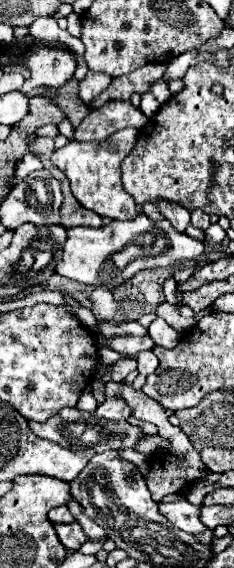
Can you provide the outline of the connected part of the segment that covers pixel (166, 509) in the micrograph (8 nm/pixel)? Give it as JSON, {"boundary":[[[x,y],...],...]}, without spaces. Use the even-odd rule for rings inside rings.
{"boundary":[[[178,500],[172,504],[160,502],[158,508],[160,508],[162,516],[166,516],[176,528],[180,528],[188,534],[196,534],[196,532],[206,530],[206,526],[200,522],[200,514],[198,514],[200,508],[190,504],[188,500]]]}

